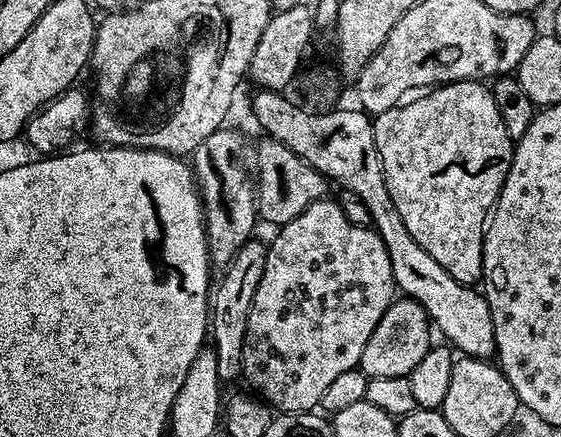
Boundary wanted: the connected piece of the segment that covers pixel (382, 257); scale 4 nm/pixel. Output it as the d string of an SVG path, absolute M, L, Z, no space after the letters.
M323 198L312 202L308 210L304 210L292 222L281 225L274 236L274 241L269 241L267 247L267 261L264 265L264 274L261 275L260 284L256 287L256 294L252 299L251 313L248 314L248 334L244 334L244 358L242 359L242 376L247 380L253 391L271 409L279 413L308 412L317 409L324 398L324 390L328 390L331 382L344 370L358 367L360 354L364 354L364 346L368 346L368 338L372 338L372 330L376 330L376 322L388 310L396 299L396 289L392 278L392 262L388 262L388 250L384 242L378 237L373 227L354 224L344 214L341 203L336 199Z

